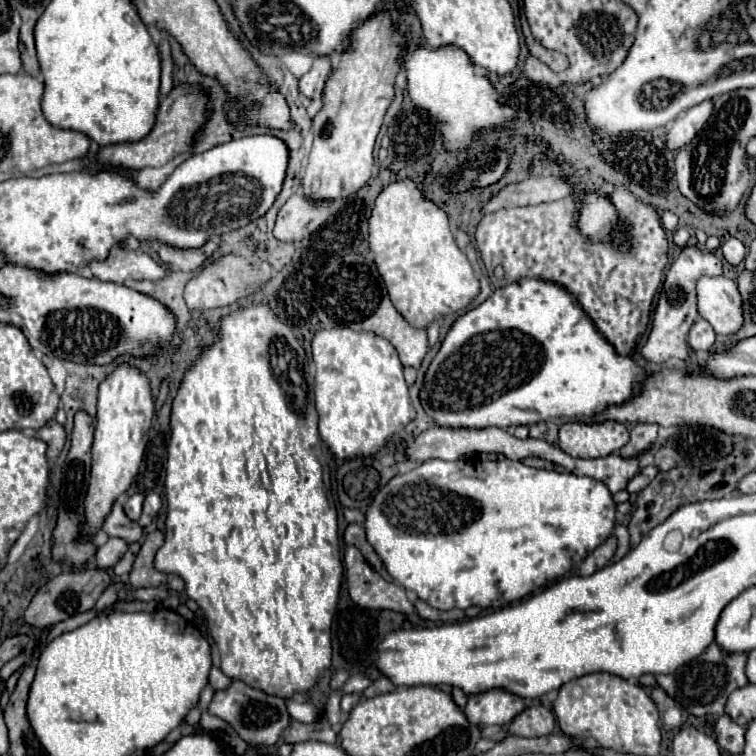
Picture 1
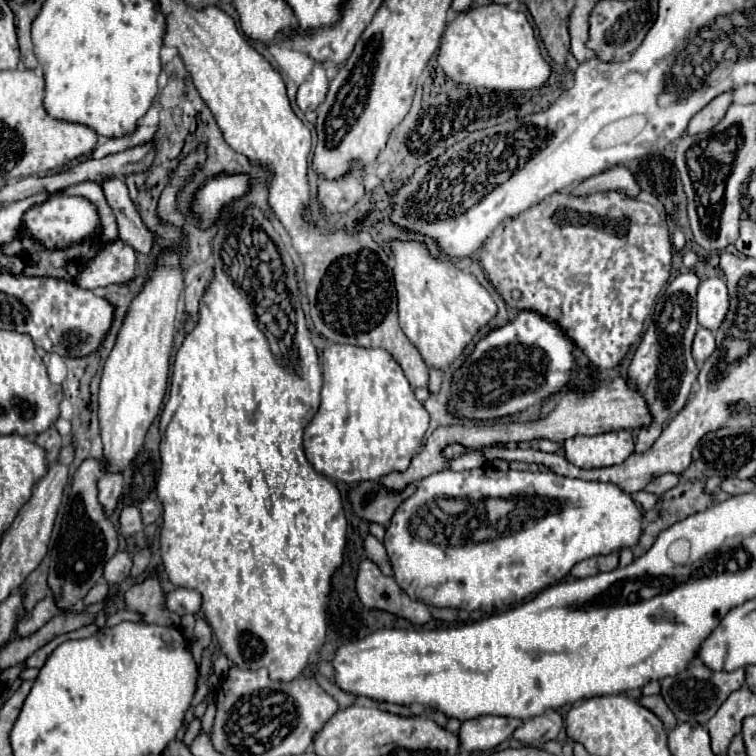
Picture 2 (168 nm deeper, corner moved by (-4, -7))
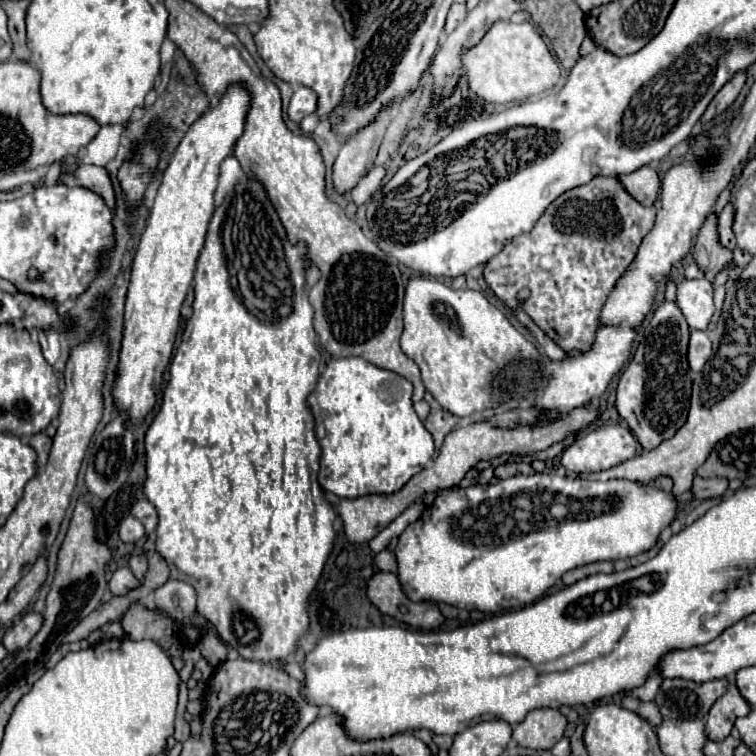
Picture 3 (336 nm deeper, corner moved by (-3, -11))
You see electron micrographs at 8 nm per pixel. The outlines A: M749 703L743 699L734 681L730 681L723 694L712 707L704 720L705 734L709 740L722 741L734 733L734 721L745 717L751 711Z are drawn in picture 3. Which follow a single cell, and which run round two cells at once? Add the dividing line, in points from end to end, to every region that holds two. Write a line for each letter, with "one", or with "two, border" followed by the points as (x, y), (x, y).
A: one

